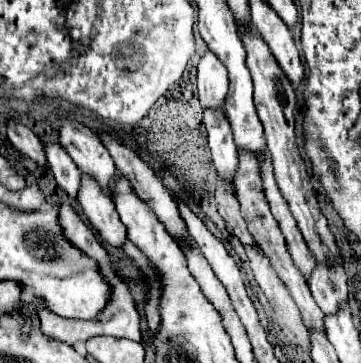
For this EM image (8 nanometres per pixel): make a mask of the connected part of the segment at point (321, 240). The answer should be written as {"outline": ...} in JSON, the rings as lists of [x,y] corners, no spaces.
{"outline":[[[252,24],[238,26],[238,34],[240,34],[240,40],[246,48],[246,62],[248,62],[248,70],[252,74],[252,80],[254,80],[254,104],[256,104],[256,110],[258,110],[258,118],[264,126],[264,138],[266,138],[268,152],[270,152],[272,162],[274,162],[276,182],[280,186],[280,192],[288,200],[290,210],[292,210],[292,214],[298,222],[298,228],[300,228],[304,240],[308,242],[312,254],[316,256],[316,260],[326,262],[328,258],[332,258],[338,252],[338,246],[334,242],[334,236],[328,228],[328,222],[326,222],[324,214],[318,208],[318,200],[316,200],[314,188],[310,184],[306,164],[300,156],[298,146],[296,146],[296,136],[294,136],[296,96],[294,96],[294,88],[288,82],[288,78],[286,78],[284,70],[280,68],[280,64],[276,62],[272,50],[268,48],[264,38],[260,36],[260,32]]]}

